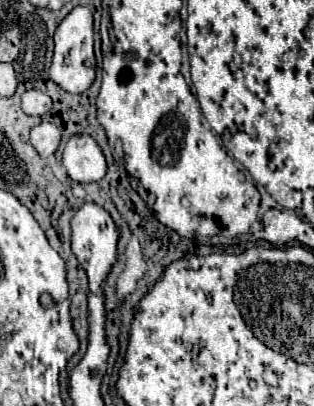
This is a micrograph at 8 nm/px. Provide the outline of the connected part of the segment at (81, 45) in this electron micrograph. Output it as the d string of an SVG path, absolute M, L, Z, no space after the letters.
M74 7L54 33L54 59L50 65L50 79L68 93L84 93L94 82L96 57L94 57L93 13L88 7Z

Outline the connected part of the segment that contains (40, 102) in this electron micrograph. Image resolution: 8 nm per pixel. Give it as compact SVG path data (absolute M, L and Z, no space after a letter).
M30 89L22 95L22 111L26 111L28 115L46 115L52 109L52 99L38 89Z

